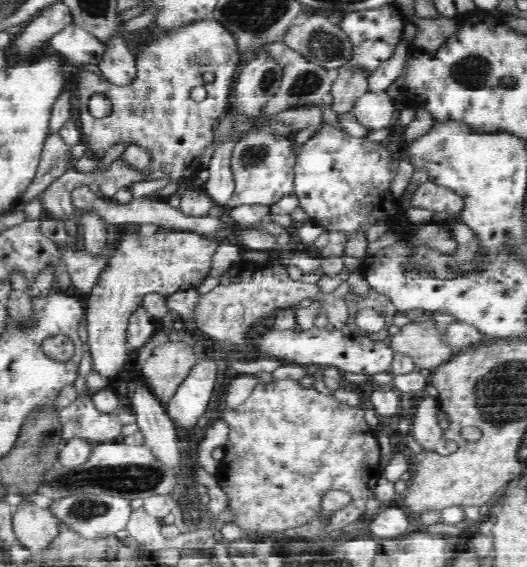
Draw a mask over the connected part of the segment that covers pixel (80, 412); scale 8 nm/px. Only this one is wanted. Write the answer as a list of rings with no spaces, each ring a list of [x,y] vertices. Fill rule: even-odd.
[[[80,394],[68,406],[59,410],[63,439],[71,436],[86,438],[92,443],[114,441],[122,437],[122,423],[116,411],[96,408],[91,395]]]

